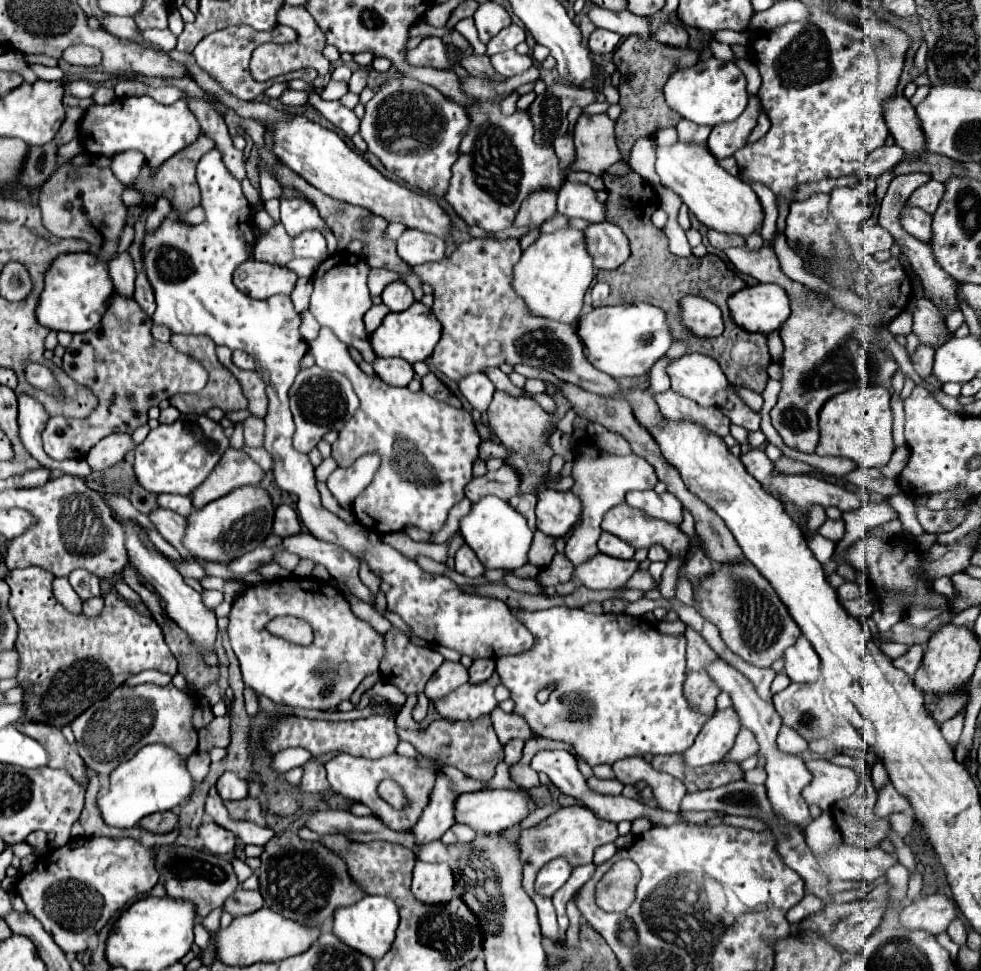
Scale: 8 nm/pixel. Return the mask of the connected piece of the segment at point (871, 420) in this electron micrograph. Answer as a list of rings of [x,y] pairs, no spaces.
[[[886,386],[854,388],[832,396],[820,410],[820,442],[816,454],[850,458],[862,468],[886,466],[894,452],[890,398],[892,394]]]

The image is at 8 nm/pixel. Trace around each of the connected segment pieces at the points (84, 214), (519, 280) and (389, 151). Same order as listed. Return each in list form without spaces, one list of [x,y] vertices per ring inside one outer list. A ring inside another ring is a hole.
[[[64,164],[60,168],[56,168],[56,172],[50,176],[50,180],[42,186],[40,190],[40,210],[42,210],[42,220],[44,220],[44,226],[54,232],[54,236],[58,238],[84,238],[90,242],[90,252],[96,254],[96,256],[102,256],[104,260],[112,260],[116,256],[116,240],[126,224],[126,206],[122,204],[120,200],[120,194],[126,186],[122,186],[116,176],[112,174],[112,170],[102,170],[102,168],[96,168],[94,164],[90,166],[84,166],[80,168],[78,172],[70,166],[70,164]],[[66,204],[72,204],[70,210],[66,210]]]
[[[570,224],[552,232],[540,234],[538,240],[522,252],[520,262],[514,266],[514,290],[524,298],[528,310],[534,316],[552,318],[564,324],[572,324],[582,308],[586,290],[596,276],[592,256],[586,252],[584,232]]]
[[[410,78],[386,80],[374,98],[366,104],[366,116],[360,122],[360,134],[368,150],[406,184],[444,196],[450,168],[458,158],[458,146],[468,128],[468,114],[460,104],[442,96],[436,88]]]

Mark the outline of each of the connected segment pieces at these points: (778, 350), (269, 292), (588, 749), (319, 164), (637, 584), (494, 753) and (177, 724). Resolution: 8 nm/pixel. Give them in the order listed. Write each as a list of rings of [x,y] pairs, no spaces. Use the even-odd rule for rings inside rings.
[[[778,332],[768,334],[768,348],[770,348],[770,354],[772,354],[772,362],[780,364],[782,362],[782,354],[784,354],[784,346],[782,346],[782,340],[780,340]]]
[[[254,258],[240,264],[234,272],[234,284],[256,300],[266,300],[276,294],[290,296],[296,286],[296,280],[298,274],[294,270],[258,262]]]
[[[556,606],[556,608],[548,608],[548,610],[538,610],[538,612],[524,612],[524,610],[518,610],[512,614],[538,638],[538,642],[518,654],[518,656],[502,656],[496,660],[496,672],[502,680],[502,684],[510,690],[512,694],[512,700],[516,702],[516,708],[514,712],[524,716],[530,724],[530,728],[538,734],[538,736],[546,736],[546,738],[552,738],[552,740],[562,740],[566,744],[572,744],[576,748],[576,752],[590,764],[590,766],[596,766],[596,764],[614,764],[616,760],[620,758],[628,758],[628,756],[644,756],[644,754],[652,754],[652,756],[658,756],[658,754],[680,754],[684,752],[686,748],[690,748],[698,736],[698,732],[702,730],[702,724],[706,724],[706,720],[710,720],[714,714],[704,714],[704,712],[698,712],[698,708],[694,708],[688,698],[684,696],[684,682],[686,682],[686,638],[684,636],[666,636],[666,634],[660,634],[652,624],[648,624],[644,618],[634,618],[634,616],[628,616],[628,614],[588,614],[580,608],[566,608],[566,606]],[[550,682],[558,682],[558,688],[552,692],[550,700],[546,704],[540,704],[536,700],[536,694],[538,690],[544,686],[544,684],[550,684]]]
[[[296,116],[288,124],[274,124],[272,130],[276,142],[274,154],[282,162],[286,162],[290,170],[294,170],[298,176],[302,176],[308,184],[312,184],[320,192],[336,200],[368,208],[376,216],[382,216],[386,222],[400,222],[408,228],[416,228],[420,232],[444,238],[446,244],[458,244],[452,238],[452,218],[434,198],[418,194],[406,186],[400,186],[394,180],[388,180],[358,152],[354,152],[346,144],[346,140],[340,138],[334,130],[328,130],[308,120],[306,116]]]
[[[636,572],[628,582],[626,582],[626,588],[638,588],[638,590],[652,590],[654,584],[652,584],[652,578],[648,576],[648,572]]]
[[[482,716],[478,720],[466,720],[466,722],[454,722],[454,720],[434,720],[426,730],[404,730],[398,732],[400,740],[408,740],[420,754],[440,760],[442,766],[450,764],[468,774],[470,778],[478,780],[490,780],[494,776],[496,764],[504,758],[502,744],[498,742],[498,736],[490,724],[488,716]]]
[[[174,684],[116,688],[106,700],[90,706],[72,722],[78,754],[96,774],[110,774],[120,762],[130,760],[148,742],[168,744],[176,748],[180,756],[188,758],[198,748],[198,734],[192,726],[192,710],[196,704],[198,700],[194,696],[178,690]]]

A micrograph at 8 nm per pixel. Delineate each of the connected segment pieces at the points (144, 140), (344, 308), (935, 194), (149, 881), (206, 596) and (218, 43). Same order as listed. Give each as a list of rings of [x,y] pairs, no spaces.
[[[148,96],[140,98],[118,98],[114,104],[94,104],[86,110],[78,140],[80,146],[94,156],[114,156],[126,150],[138,150],[144,154],[148,166],[156,170],[170,156],[178,154],[182,148],[190,146],[200,136],[200,124],[196,116],[188,110],[184,100],[178,100],[170,106],[158,104]]]
[[[346,250],[332,254],[326,258],[320,268],[314,274],[314,292],[310,296],[310,312],[318,320],[320,326],[326,326],[342,340],[346,346],[356,348],[363,356],[364,360],[372,363],[376,358],[365,330],[363,321],[366,310],[372,306],[370,292],[367,285],[368,264],[362,256],[354,256]]]
[[[930,180],[928,184],[924,184],[922,188],[914,190],[914,194],[910,196],[910,204],[912,206],[918,206],[922,210],[926,210],[928,214],[934,214],[942,196],[944,196],[944,190],[946,186],[942,182],[936,182],[936,180]]]
[[[82,836],[82,838],[72,838],[66,846],[54,848],[48,854],[44,854],[38,862],[36,868],[28,874],[18,884],[18,892],[32,916],[36,916],[46,932],[54,936],[54,942],[64,950],[64,952],[84,952],[88,948],[90,936],[98,934],[108,920],[126,906],[132,898],[138,894],[146,894],[154,888],[158,882],[158,872],[156,872],[156,860],[154,860],[154,848],[148,848],[140,844],[134,838],[106,838],[106,836]]]
[[[204,590],[202,592],[202,600],[204,600],[204,604],[210,610],[214,610],[222,602],[222,592],[218,592],[218,590]]]
[[[234,26],[234,28],[224,28],[220,32],[212,32],[208,34],[202,42],[198,42],[198,46],[194,48],[192,56],[196,58],[196,64],[208,72],[228,94],[236,96],[238,100],[256,100],[266,88],[270,88],[274,82],[288,82],[288,80],[294,80],[294,78],[300,78],[304,82],[312,82],[318,74],[312,70],[312,68],[306,68],[306,70],[296,70],[292,74],[284,74],[284,76],[278,76],[276,80],[268,80],[268,82],[256,82],[252,76],[250,76],[250,56],[254,52],[254,48],[266,44],[266,42],[294,42],[296,40],[296,32],[288,26],[280,26],[270,30],[270,32],[258,32],[250,26]]]

